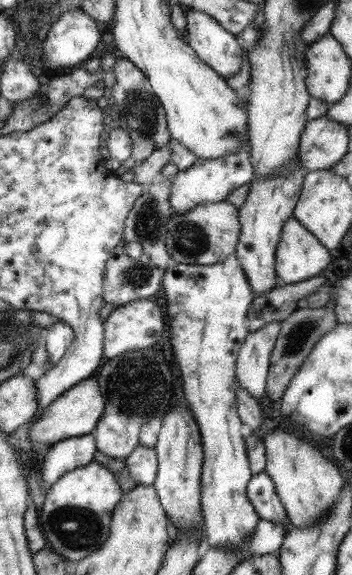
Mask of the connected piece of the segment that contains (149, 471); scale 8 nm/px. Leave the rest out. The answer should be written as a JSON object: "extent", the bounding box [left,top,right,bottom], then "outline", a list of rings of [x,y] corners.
{"extent":[124,445,157,486],"outline":[[[137,445],[124,459],[131,478],[137,485],[152,486],[157,468],[157,460],[153,447]]]}

